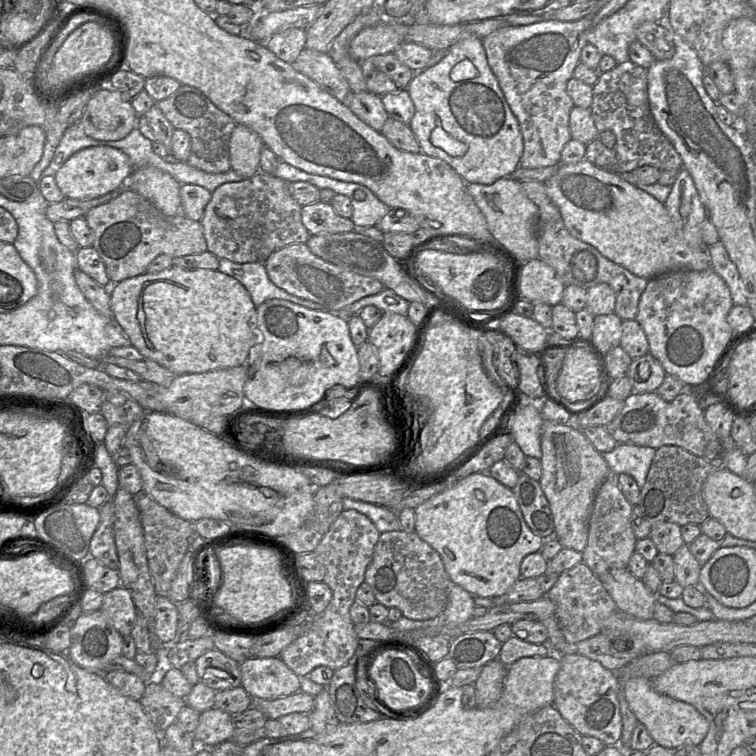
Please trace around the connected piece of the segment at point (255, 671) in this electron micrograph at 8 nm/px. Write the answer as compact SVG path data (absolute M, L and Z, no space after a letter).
M251 657L240 664L241 685L252 699L275 700L301 691L301 678L279 657Z

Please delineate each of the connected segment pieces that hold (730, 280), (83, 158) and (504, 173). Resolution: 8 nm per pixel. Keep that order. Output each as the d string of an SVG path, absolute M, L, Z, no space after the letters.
M721 242L708 247L711 268L725 281L734 305L748 306L744 287L736 265Z
M94 146L70 156L53 177L66 198L91 200L120 188L133 169L128 155L123 151L109 146Z
M467 37L457 41L445 51L440 61L416 72L406 90L415 107L409 127L419 143L421 152L445 161L466 183L489 185L500 178L510 177L519 167L523 154L519 123L488 65L482 40Z

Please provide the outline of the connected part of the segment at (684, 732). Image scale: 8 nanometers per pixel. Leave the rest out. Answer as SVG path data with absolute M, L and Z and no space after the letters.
M645 677L623 678L621 690L638 722L646 727L652 737L654 745L666 748L699 746L709 730L707 719L691 704L657 692L651 680Z

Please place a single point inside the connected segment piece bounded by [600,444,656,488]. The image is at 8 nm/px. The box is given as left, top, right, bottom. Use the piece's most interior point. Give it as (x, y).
(634, 460)

